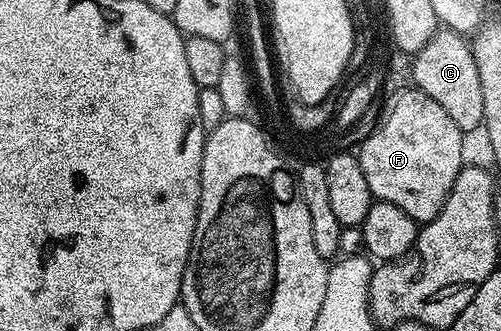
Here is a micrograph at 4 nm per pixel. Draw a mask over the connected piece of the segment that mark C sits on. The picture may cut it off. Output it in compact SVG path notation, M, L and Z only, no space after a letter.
M442 27L415 53L411 60L413 66L412 83L423 94L435 98L443 110L451 117L451 122L459 126L462 134L469 134L482 127L483 82L479 82L479 66L473 57L470 41L452 28Z

